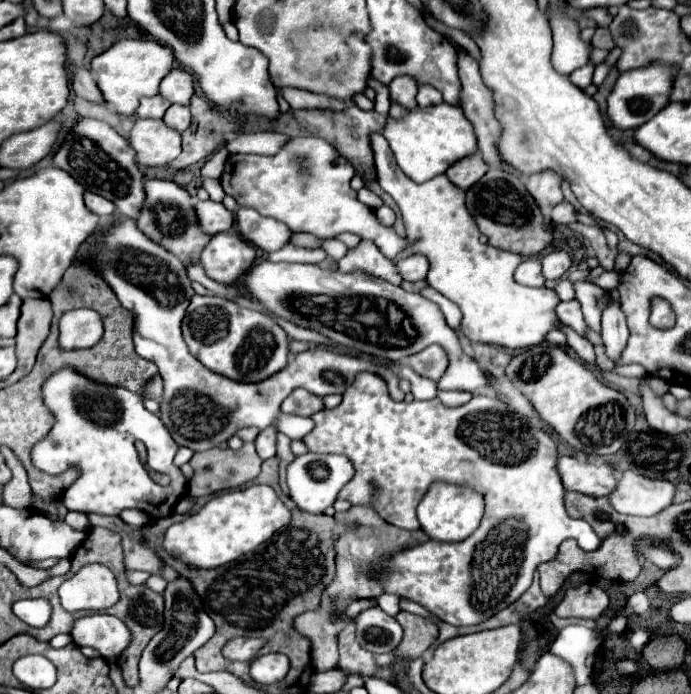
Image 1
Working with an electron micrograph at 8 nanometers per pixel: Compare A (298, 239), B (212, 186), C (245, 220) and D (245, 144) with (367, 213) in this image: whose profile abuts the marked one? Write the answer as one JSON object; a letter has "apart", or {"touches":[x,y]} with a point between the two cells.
{"A":{"touches":[309,233]},"B":{"touches":[222,187]},"C":{"touches":[268,216]},"D":{"touches":[261,154]}}

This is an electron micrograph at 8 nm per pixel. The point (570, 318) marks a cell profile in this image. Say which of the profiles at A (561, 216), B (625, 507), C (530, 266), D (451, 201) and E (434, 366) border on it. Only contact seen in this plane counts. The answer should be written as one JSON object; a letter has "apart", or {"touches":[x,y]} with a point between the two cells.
{"A":"apart","B":"apart","C":"apart","D":{"touches":[555,311]},"E":"apart"}

